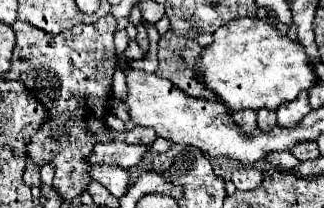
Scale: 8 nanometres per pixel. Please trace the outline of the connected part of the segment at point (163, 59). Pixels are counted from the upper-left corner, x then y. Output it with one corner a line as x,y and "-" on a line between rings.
168,29
158,41
156,75
172,81
180,91
188,93
190,97
216,101
218,97
210,89
204,89
202,81
196,79
196,63
200,61
200,53
204,53
202,45

